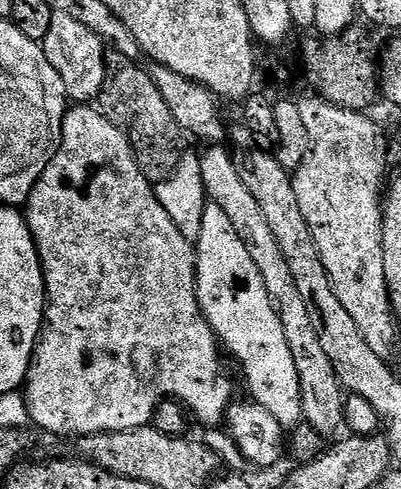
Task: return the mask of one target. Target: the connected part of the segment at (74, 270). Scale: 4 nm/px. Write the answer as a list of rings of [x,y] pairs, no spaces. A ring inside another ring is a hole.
[[[73,106],[66,110],[65,119],[61,122],[57,151],[37,176],[23,207],[45,278],[45,322],[41,325],[41,337],[33,351],[33,360],[29,363],[29,378],[23,387],[23,394],[29,406],[29,418],[43,430],[51,431],[55,435],[84,437],[99,431],[126,431],[150,426],[162,400],[170,399],[177,400],[185,411],[193,419],[197,418],[202,425],[220,424],[226,418],[226,411],[234,402],[235,396],[233,383],[225,376],[226,360],[223,358],[223,348],[218,343],[211,325],[206,321],[197,300],[197,253],[194,244],[190,236],[188,239],[180,231],[182,228],[171,219],[167,210],[157,200],[154,184],[151,181],[149,183],[148,177],[141,172],[142,160],[130,136],[120,131],[96,106]]]

